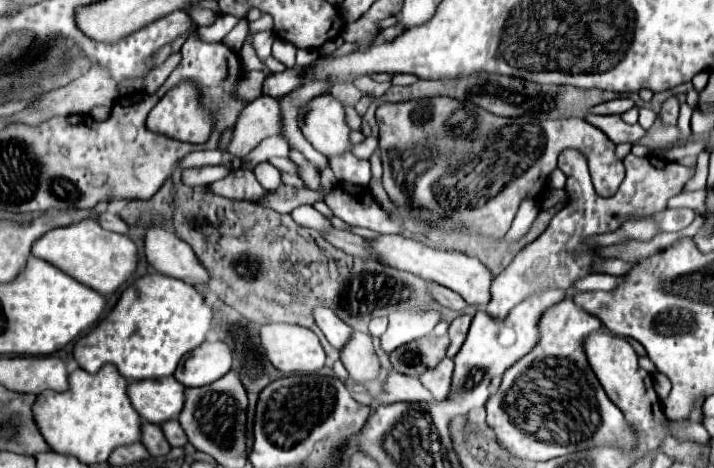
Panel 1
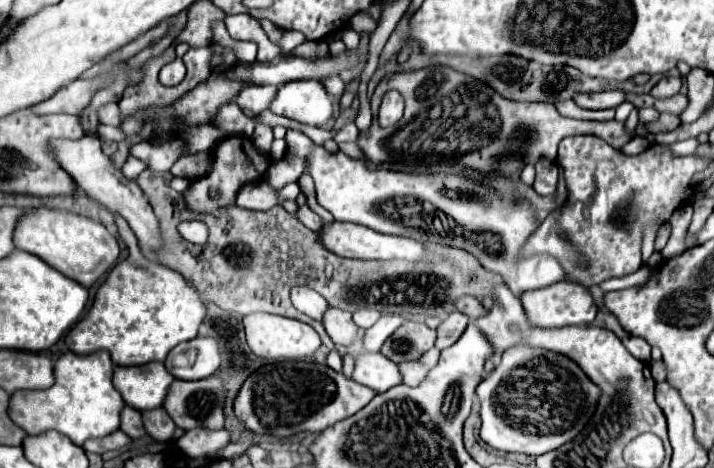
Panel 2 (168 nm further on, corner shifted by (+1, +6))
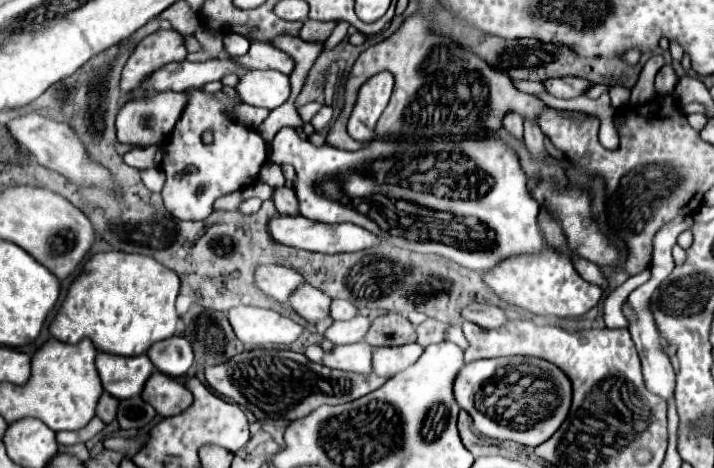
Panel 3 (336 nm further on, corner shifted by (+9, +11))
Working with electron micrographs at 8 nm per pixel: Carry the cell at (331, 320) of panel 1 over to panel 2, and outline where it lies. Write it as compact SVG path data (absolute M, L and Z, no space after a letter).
M294 287L292 289L292 303L294 303L294 307L298 311L306 313L308 317L312 317L312 319L316 319L320 323L322 323L326 311L330 309L328 301L322 299L316 291L312 291L308 287Z

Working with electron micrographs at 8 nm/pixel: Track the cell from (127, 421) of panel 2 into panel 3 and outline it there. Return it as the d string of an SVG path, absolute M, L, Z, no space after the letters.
M102 392L100 400L98 400L98 406L96 406L96 416L110 424L112 420L116 420L116 410L118 410L118 400L114 396L110 396L108 392Z

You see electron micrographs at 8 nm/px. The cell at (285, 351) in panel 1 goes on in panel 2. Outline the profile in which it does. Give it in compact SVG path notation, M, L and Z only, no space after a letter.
M254 313L244 317L244 329L246 329L246 339L250 349L258 357L266 359L276 359L276 361L302 361L310 355L314 355L320 349L320 337L318 333L296 319L280 317L280 315L270 315L270 313Z

